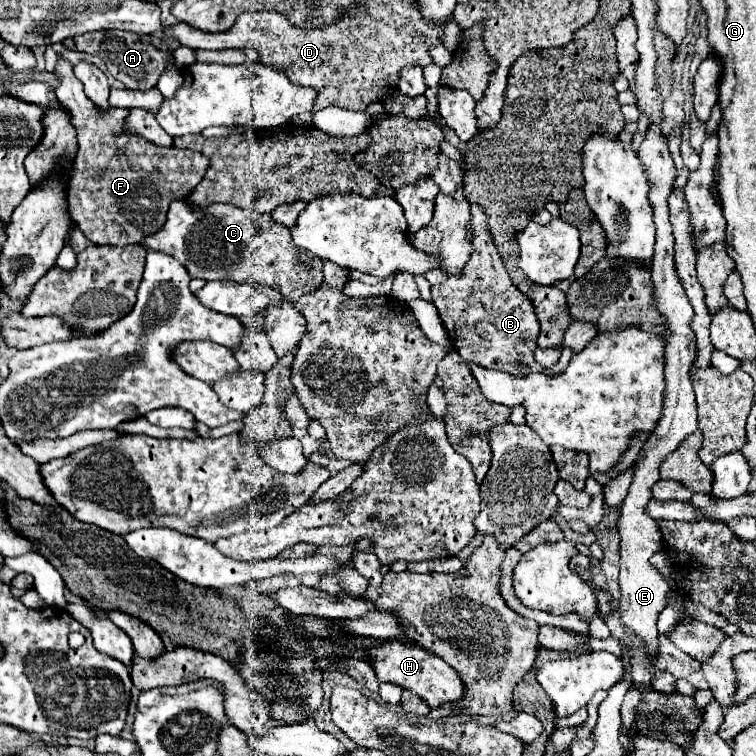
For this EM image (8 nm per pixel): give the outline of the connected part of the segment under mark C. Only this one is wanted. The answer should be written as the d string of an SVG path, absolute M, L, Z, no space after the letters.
M188 197L174 199L168 209L168 219L164 227L156 235L148 235L142 245L146 249L162 251L172 257L176 257L190 277L202 277L206 281L214 279L226 279L226 281L238 281L238 283L262 283L278 291L282 297L286 297L290 303L296 303L304 293L316 291L322 281L322 259L316 259L316 255L308 255L308 251L300 251L292 243L292 233L288 227L282 223L276 223L270 215L250 211L250 209L240 209L236 205L228 203L210 203L208 207L202 209L192 209L188 205Z

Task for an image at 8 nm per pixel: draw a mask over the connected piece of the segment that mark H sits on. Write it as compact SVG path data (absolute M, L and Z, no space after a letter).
M390 639L380 647L372 647L370 657L378 681L394 683L402 689L412 691L414 695L420 695L420 699L424 699L430 709L438 709L446 703L458 703L466 693L460 675L444 659L422 649L420 645L404 645L400 639Z

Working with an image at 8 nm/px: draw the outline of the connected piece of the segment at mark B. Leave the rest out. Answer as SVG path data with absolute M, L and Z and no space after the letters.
M476 203L470 207L472 231L476 231L476 235L472 235L472 255L460 277L450 277L450 281L432 287L432 303L436 305L444 327L450 333L454 351L466 363L476 363L484 369L496 369L516 377L542 371L544 367L534 361L540 325L536 313L532 311L532 303L512 283L488 229L484 209Z

